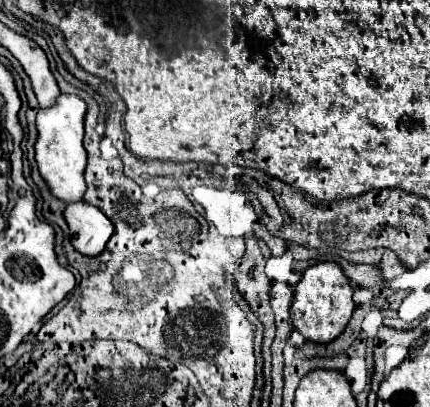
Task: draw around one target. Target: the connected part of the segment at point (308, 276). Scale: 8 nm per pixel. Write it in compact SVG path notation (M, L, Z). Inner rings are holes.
M327 261L327 263L317 263L309 267L303 273L303 279L299 281L291 303L291 321L295 329L305 337L305 341L331 343L343 333L343 329L351 319L351 313L355 309L351 295L353 295L353 289L337 263Z

